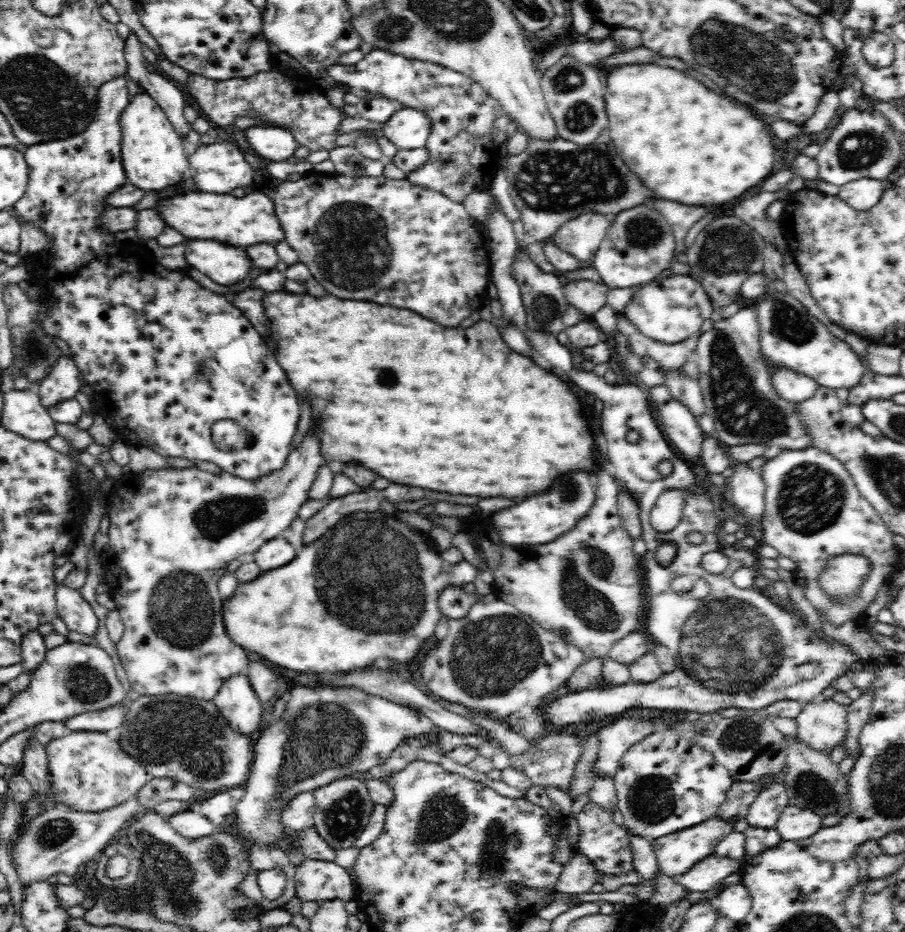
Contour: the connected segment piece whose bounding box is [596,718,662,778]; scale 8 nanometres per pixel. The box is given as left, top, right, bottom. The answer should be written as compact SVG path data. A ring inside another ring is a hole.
M620 718L614 724L602 728L598 732L600 748L596 760L596 774L614 778L626 750L642 742L642 738L646 738L648 734L658 732L660 728L662 726L656 726L654 722L642 718Z

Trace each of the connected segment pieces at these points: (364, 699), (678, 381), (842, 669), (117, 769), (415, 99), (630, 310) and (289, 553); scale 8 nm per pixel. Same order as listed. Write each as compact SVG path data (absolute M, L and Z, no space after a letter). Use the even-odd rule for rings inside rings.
M304 684L302 688L290 690L288 696L290 700L286 704L286 712L282 714L282 718L272 722L254 744L254 764L250 766L252 772L248 776L248 782L244 784L244 790L246 790L244 796L234 806L234 824L230 828L230 832L236 834L242 840L242 844L246 844L246 858L248 858L248 872L242 878L242 884L238 884L238 892L252 906L258 906L260 912L280 910L296 898L296 890L294 890L296 866L292 864L288 856L288 844L294 846L296 832L292 832L290 828L282 824L282 810L286 808L286 804L302 792L314 792L340 778L346 778L346 776L360 778L360 774L368 772L372 766L384 764L404 738L414 738L414 736L424 738L428 734L440 732L440 728L434 726L432 720L420 710L384 700L380 696L372 696L360 688L330 688L330 686ZM274 868L282 868L288 884L286 884L284 894L278 900L268 902L262 898L262 892L258 886L258 874L266 870L274 870Z
M664 372L664 380L674 402L680 402L688 412L692 412L694 418L706 416L706 402L698 380L690 380L682 372Z
M504 210L498 212L488 222L488 242L490 242L490 264L492 276L490 280L498 288L498 298L502 302L502 318L496 322L500 326L516 324L530 340L534 350L538 350L552 366L568 382L574 382L586 394L594 394L596 400L602 400L602 434L606 438L606 458L610 466L610 474L626 484L640 504L640 520L642 520L642 538L648 544L648 554L640 558L642 572L646 572L648 600L644 622L646 630L654 636L656 644L664 644L676 656L676 672L668 676L660 676L650 684L628 682L624 686L600 686L586 688L580 692L572 692L564 698L550 702L546 708L546 722L552 730L578 730L580 722L600 720L604 716L612 716L624 712L628 708L656 708L662 710L682 710L682 712L698 712L712 714L724 708L736 706L740 710L760 710L778 700L798 700L812 702L822 696L826 688L832 688L834 680L840 676L848 676L862 658L844 642L838 642L826 636L822 630L816 630L808 624L806 616L798 616L788 612L776 598L768 598L760 594L756 586L738 588L732 582L732 574L740 568L758 566L758 554L738 546L724 546L720 532L720 518L714 514L710 498L694 498L686 494L686 506L682 510L682 518L678 526L666 534L656 532L650 524L650 514L654 510L656 500L666 490L686 490L686 486L696 484L696 476L692 468L684 464L684 460L674 452L668 438L662 434L660 424L656 420L656 410L650 400L650 394L642 392L636 386L610 386L604 378L594 376L594 372L576 372L572 368L570 352L558 342L556 336L544 332L532 332L526 328L526 312L520 298L520 286L516 280L508 276L510 264L518 254L516 238L512 232L512 222L504 216ZM628 434L636 434L636 442L628 440ZM662 462L672 464L672 472L664 476L658 466ZM662 542L676 542L678 556L668 566L662 568L654 560L654 552ZM708 552L724 552L730 558L730 566L720 576L708 574L702 566L702 556ZM678 576L688 576L688 580L706 580L706 596L694 596L694 592L678 592L672 590L672 582Z
M72 730L70 734L52 740L46 746L48 770L54 786L54 800L76 812L100 814L110 808L124 804L128 798L144 788L152 776L146 768L122 750L118 732L92 732L92 730Z
M372 50L354 66L330 66L326 72L328 80L336 80L352 90L396 100L404 108L422 112L430 120L430 136L424 146L428 158L422 168L406 174L408 182L438 192L458 204L468 200L470 194L490 188L492 178L500 170L500 158L504 158L494 142L492 130L496 118L502 116L502 106L476 80L446 66L408 60L386 50Z
M666 276L656 278L654 282L638 288L634 296L630 298L628 306L622 310L626 320L634 324L644 336L658 340L662 344L678 344L682 340L688 340L692 332L698 332L702 328L702 322L708 320L714 312L714 306L710 304L710 296L704 292L702 284L688 276Z
M274 538L266 542L252 558L258 562L258 566L264 572L270 572L290 564L296 556L298 556L298 548L294 548L286 538Z

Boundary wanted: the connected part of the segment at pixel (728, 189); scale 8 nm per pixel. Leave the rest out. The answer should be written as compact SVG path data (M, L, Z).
M622 64L622 66L612 66L606 74L606 112L608 112L608 132L616 144L616 148L620 150L620 156L626 160L626 164L630 164L632 172L638 172L638 176L646 182L648 188L654 190L654 194L664 196L668 200L678 200L684 204L722 204L722 202L730 202L736 196L742 196L746 190L754 188L756 184L760 184L770 172L772 172L772 164L774 164L774 144L772 144L772 136L770 136L770 128L766 128L768 124L758 122L744 106L722 98L720 94L716 94L714 90L706 88L702 82L698 82L696 78L688 76L686 72L678 72L674 68L666 68L660 64Z

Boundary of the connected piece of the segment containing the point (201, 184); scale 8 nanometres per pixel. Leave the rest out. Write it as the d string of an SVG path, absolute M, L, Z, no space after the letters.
M208 144L198 148L192 156L188 156L190 168L188 168L188 176L196 182L198 192L206 192L206 194L214 194L214 196L222 196L222 194L232 194L234 190L252 190L254 188L254 176L256 170L250 168L250 164L244 162L242 152L234 146L234 144Z

